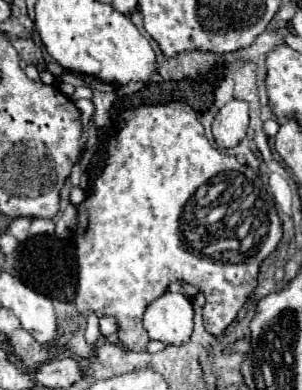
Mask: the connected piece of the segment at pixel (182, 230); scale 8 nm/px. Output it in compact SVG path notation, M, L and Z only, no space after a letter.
M189 103L141 105L125 111L123 119L125 127L109 138L103 175L97 177L91 197L77 207L77 309L85 315L89 309L99 317L115 315L125 349L145 351L149 335L141 319L147 305L161 297L169 283L185 281L205 295L205 329L211 335L219 335L253 295L259 265L275 251L283 237L283 223L275 201L249 165L239 163L233 155L209 143L197 111Z

